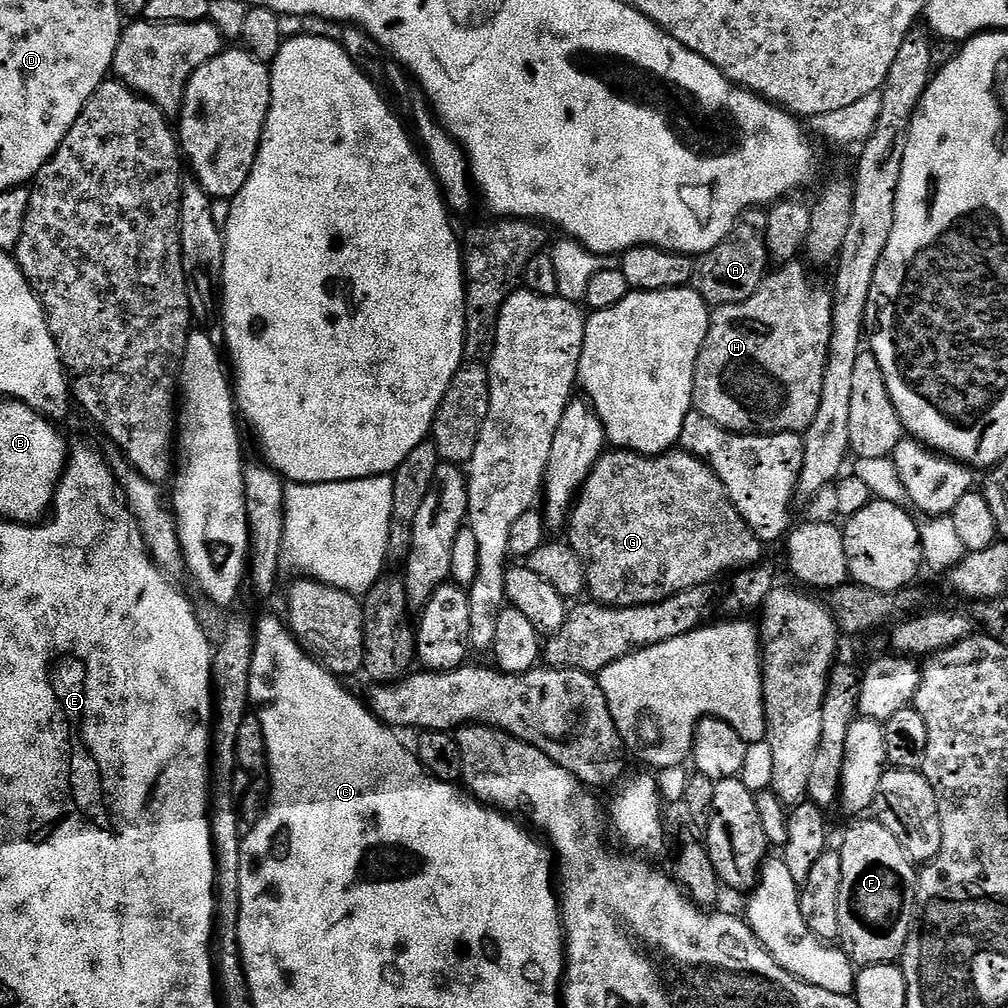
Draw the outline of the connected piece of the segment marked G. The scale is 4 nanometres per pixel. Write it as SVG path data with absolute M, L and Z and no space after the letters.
M623 450L605 451L589 474L588 481L580 489L580 495L577 496L575 504L572 505L572 515L568 517L566 525L567 532L567 543L571 544L572 549L583 558L584 567L588 569L587 595L595 603L606 604L610 608L633 608L635 604L656 604L659 600L678 594L682 590L690 590L699 584L712 584L715 576L720 576L723 572L743 570L765 559L765 541L752 533L751 526L744 521L742 514L732 505L732 500L728 497L728 492L718 478L718 474L703 460L683 450L669 450L661 452L659 456L642 456L639 452Z

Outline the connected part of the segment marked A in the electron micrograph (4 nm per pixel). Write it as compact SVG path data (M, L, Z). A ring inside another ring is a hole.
M763 207L748 208L740 215L728 233L727 238L718 242L709 252L695 257L696 269L692 275L691 287L710 306L746 302L750 294L758 290L770 268L770 257L766 246L766 222L768 213Z

